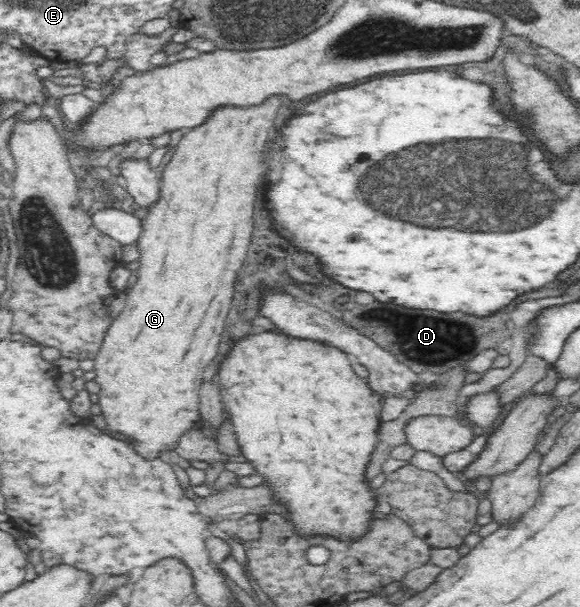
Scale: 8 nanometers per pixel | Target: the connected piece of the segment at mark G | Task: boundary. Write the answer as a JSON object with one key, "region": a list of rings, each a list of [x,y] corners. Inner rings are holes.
{"region":[[[270,95],[270,97],[266,97],[266,99],[264,99],[264,101],[262,101],[262,103],[256,103],[256,105],[246,105],[246,106],[244,106],[244,107],[238,107],[238,106],[237,106],[237,105],[220,105],[220,107],[214,107],[214,109],[212,109],[212,111],[210,111],[210,115],[208,115],[208,117],[206,117],[206,119],[204,119],[204,123],[200,123],[200,125],[198,125],[198,127],[194,127],[194,128],[190,128],[190,129],[185,129],[185,131],[184,131],[184,135],[182,135],[182,139],[180,139],[180,141],[178,141],[178,144],[176,144],[176,146],[174,146],[174,147],[173,147],[173,148],[172,148],[172,149],[171,149],[171,150],[170,150],[170,152],[169,152],[169,154],[168,154],[168,155],[167,155],[167,157],[166,157],[166,159],[165,159],[165,161],[164,161],[164,162],[163,162],[163,163],[162,163],[162,165],[161,165],[161,166],[160,166],[160,168],[159,168],[159,169],[158,169],[158,173],[159,173],[159,180],[160,180],[160,187],[158,187],[158,199],[156,199],[156,201],[154,201],[154,203],[150,203],[150,206],[148,206],[148,207],[147,207],[147,213],[146,213],[146,214],[145,214],[145,215],[144,215],[144,217],[142,217],[142,219],[141,219],[141,222],[140,222],[140,229],[141,229],[141,231],[140,231],[140,237],[138,237],[138,239],[137,239],[137,242],[138,242],[138,249],[140,249],[140,257],[139,257],[139,258],[138,258],[138,259],[136,259],[136,260],[138,260],[138,263],[140,263],[140,267],[138,267],[138,271],[136,271],[136,273],[134,273],[134,274],[136,274],[136,278],[137,278],[137,277],[138,277],[138,279],[136,279],[136,283],[134,283],[134,285],[132,285],[132,287],[130,287],[130,292],[129,292],[129,293],[128,293],[128,294],[126,294],[126,301],[125,301],[125,304],[124,304],[124,307],[123,307],[123,309],[122,309],[122,310],[121,310],[121,312],[120,312],[120,313],[119,313],[119,314],[118,314],[118,315],[117,315],[117,316],[116,316],[116,317],[115,317],[115,318],[113,318],[113,319],[111,319],[111,320],[110,320],[110,324],[109,324],[109,328],[108,328],[108,331],[107,331],[107,332],[105,332],[105,336],[104,336],[104,339],[103,339],[103,340],[102,340],[102,343],[101,343],[101,347],[100,347],[100,348],[99,348],[99,349],[98,349],[98,351],[97,351],[97,354],[96,354],[96,355],[95,355],[95,356],[94,356],[94,357],[93,357],[93,358],[92,358],[92,360],[93,360],[93,361],[94,361],[94,367],[93,367],[93,371],[94,371],[94,372],[95,372],[95,374],[96,374],[96,376],[95,376],[95,381],[96,381],[96,383],[98,383],[98,384],[99,384],[99,387],[100,387],[100,391],[99,391],[99,392],[98,392],[98,393],[97,393],[97,394],[98,394],[98,397],[99,397],[99,402],[98,402],[98,403],[99,403],[99,405],[100,405],[100,409],[101,409],[101,411],[102,411],[102,413],[101,413],[101,415],[102,415],[102,416],[103,416],[103,417],[104,417],[104,418],[105,418],[105,421],[106,421],[106,423],[107,423],[107,425],[108,425],[108,426],[109,426],[109,428],[110,428],[110,429],[111,429],[111,430],[112,430],[112,431],[116,431],[116,432],[118,432],[118,433],[121,433],[121,434],[123,434],[123,435],[124,435],[124,436],[126,436],[126,437],[130,437],[130,440],[133,440],[133,441],[135,441],[135,442],[130,442],[130,441],[128,441],[128,443],[132,443],[132,444],[131,444],[131,446],[132,446],[132,447],[134,447],[134,448],[135,448],[135,449],[136,449],[136,451],[138,451],[138,452],[139,452],[139,454],[140,454],[140,455],[142,455],[142,456],[144,456],[144,457],[145,457],[145,458],[146,458],[146,459],[152,459],[152,457],[159,457],[159,455],[160,455],[160,453],[161,453],[161,451],[165,451],[165,450],[169,450],[169,451],[171,451],[171,452],[172,452],[172,454],[173,454],[173,452],[174,452],[174,449],[173,449],[173,448],[174,448],[174,445],[176,445],[176,441],[178,441],[178,437],[180,437],[180,435],[182,435],[182,433],[184,433],[184,431],[188,431],[188,430],[190,430],[190,429],[193,429],[193,428],[194,428],[194,427],[195,427],[195,426],[198,426],[198,422],[199,422],[199,418],[200,418],[200,414],[199,414],[199,406],[200,406],[200,399],[199,399],[199,397],[200,397],[200,394],[199,394],[199,389],[200,389],[200,388],[201,388],[201,385],[202,385],[202,384],[203,384],[203,383],[202,383],[202,371],[204,371],[204,369],[206,369],[206,367],[208,367],[208,363],[210,363],[210,361],[213,361],[213,359],[214,359],[214,358],[215,358],[215,355],[216,355],[216,352],[217,352],[217,351],[218,351],[218,350],[219,350],[219,349],[220,349],[220,348],[221,348],[221,347],[222,347],[222,346],[224,346],[224,345],[226,345],[226,344],[227,344],[227,342],[228,342],[228,339],[227,339],[227,336],[226,336],[226,333],[225,333],[225,331],[224,331],[224,323],[225,323],[225,322],[224,322],[224,321],[225,321],[225,319],[226,319],[226,316],[227,316],[227,315],[228,315],[228,313],[229,313],[229,311],[230,311],[230,305],[231,305],[231,301],[232,301],[232,298],[233,298],[233,293],[234,293],[234,285],[235,285],[235,282],[236,282],[236,279],[237,279],[237,277],[238,277],[238,273],[239,273],[239,269],[240,269],[240,267],[242,267],[242,261],[244,261],[244,258],[245,258],[245,257],[246,257],[246,251],[248,251],[248,243],[250,243],[250,237],[252,237],[252,213],[254,213],[254,201],[256,201],[256,195],[258,195],[258,183],[260,183],[260,175],[262,175],[262,157],[260,157],[260,151],[262,151],[262,147],[264,147],[264,141],[266,141],[266,137],[268,137],[268,135],[266,135],[266,133],[268,133],[268,131],[270,131],[270,129],[272,129],[272,123],[274,123],[274,117],[276,117],[276,115],[278,115],[278,101],[280,101],[280,99],[278,99],[278,95]]]}

